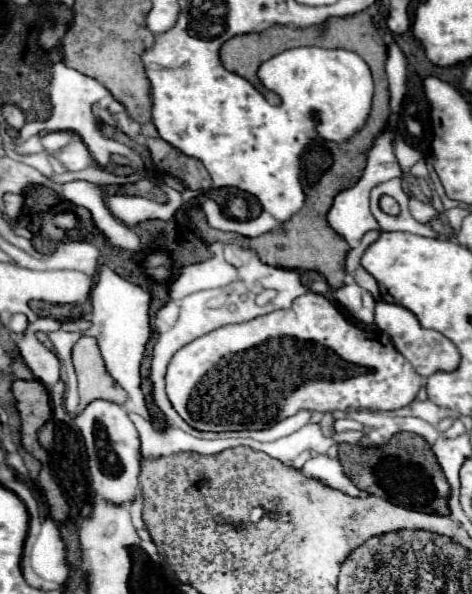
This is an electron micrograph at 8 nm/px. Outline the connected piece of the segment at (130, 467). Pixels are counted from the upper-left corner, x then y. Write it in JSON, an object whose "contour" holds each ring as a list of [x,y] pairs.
{"contour":[[[93,401],[83,413],[75,417],[75,427],[83,435],[87,457],[89,457],[89,473],[93,481],[93,489],[97,495],[113,501],[125,503],[131,501],[139,489],[139,471],[141,471],[141,451],[139,451],[139,435],[129,415],[117,403],[109,401]]]}

